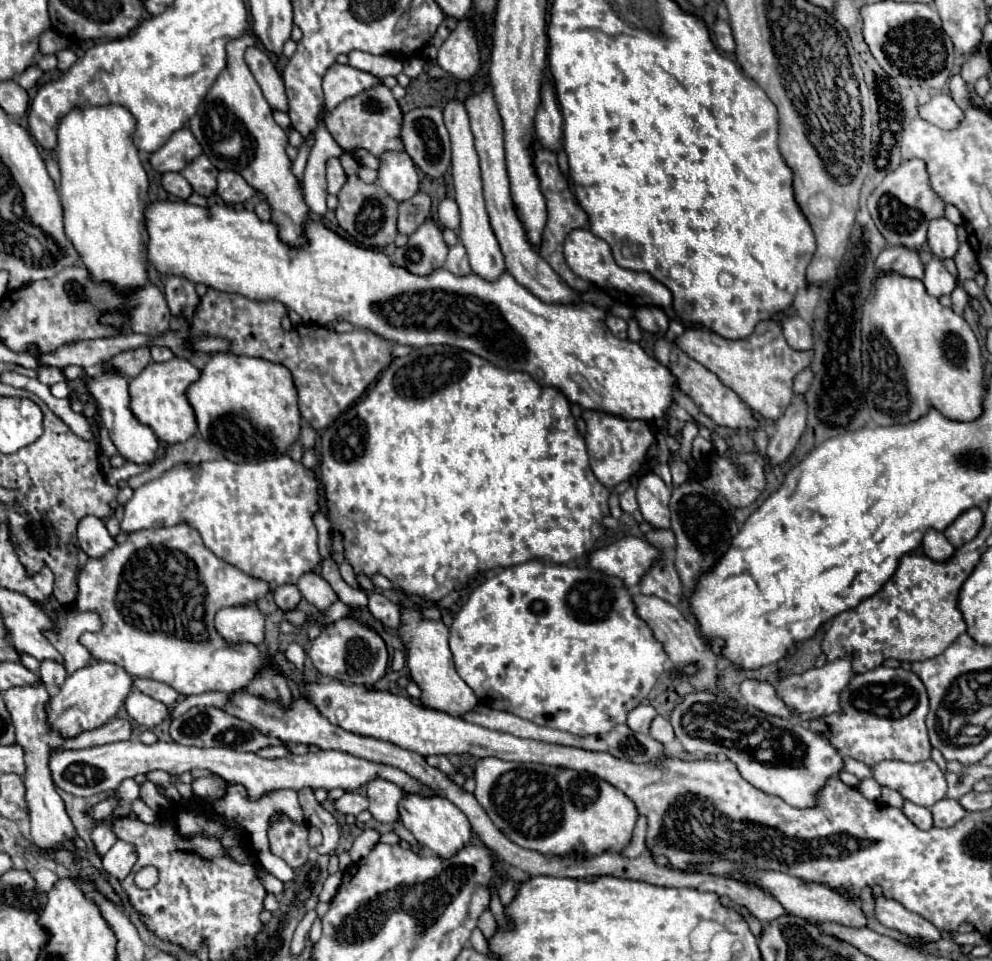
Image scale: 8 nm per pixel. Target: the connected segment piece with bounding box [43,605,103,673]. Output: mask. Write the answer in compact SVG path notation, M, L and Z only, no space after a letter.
M61 605L59 609L55 609L55 615L55 625L47 629L47 633L43 635L61 653L67 673L75 673L77 669L91 665L95 659L91 657L91 651L85 645L81 645L79 637L87 631L97 633L103 627L99 613L79 611L73 605Z

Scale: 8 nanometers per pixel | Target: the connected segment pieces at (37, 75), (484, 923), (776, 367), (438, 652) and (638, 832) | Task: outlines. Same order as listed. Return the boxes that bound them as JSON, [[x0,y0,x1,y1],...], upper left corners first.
[[17,67,43,89],[479,909,495,939],[675,321,813,421],[399,605,479,717],[621,817,647,857]]

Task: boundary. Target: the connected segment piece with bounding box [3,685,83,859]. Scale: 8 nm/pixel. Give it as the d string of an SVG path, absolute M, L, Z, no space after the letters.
M19 685L11 687L3 693L7 711L11 713L11 721L15 725L15 735L17 743L25 749L25 763L27 763L27 773L25 773L25 799L29 805L29 827L31 827L31 841L39 849L51 849L51 845L67 845L67 851L71 851L75 857L83 857L83 851L75 847L75 827L65 811L63 799L55 791L49 767L47 767L47 757L49 757L49 727L47 727L47 717L45 717L45 703L49 701L49 693L45 685Z

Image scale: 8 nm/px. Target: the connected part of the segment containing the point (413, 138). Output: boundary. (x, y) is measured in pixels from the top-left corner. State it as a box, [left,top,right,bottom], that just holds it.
[401,107,451,177]

